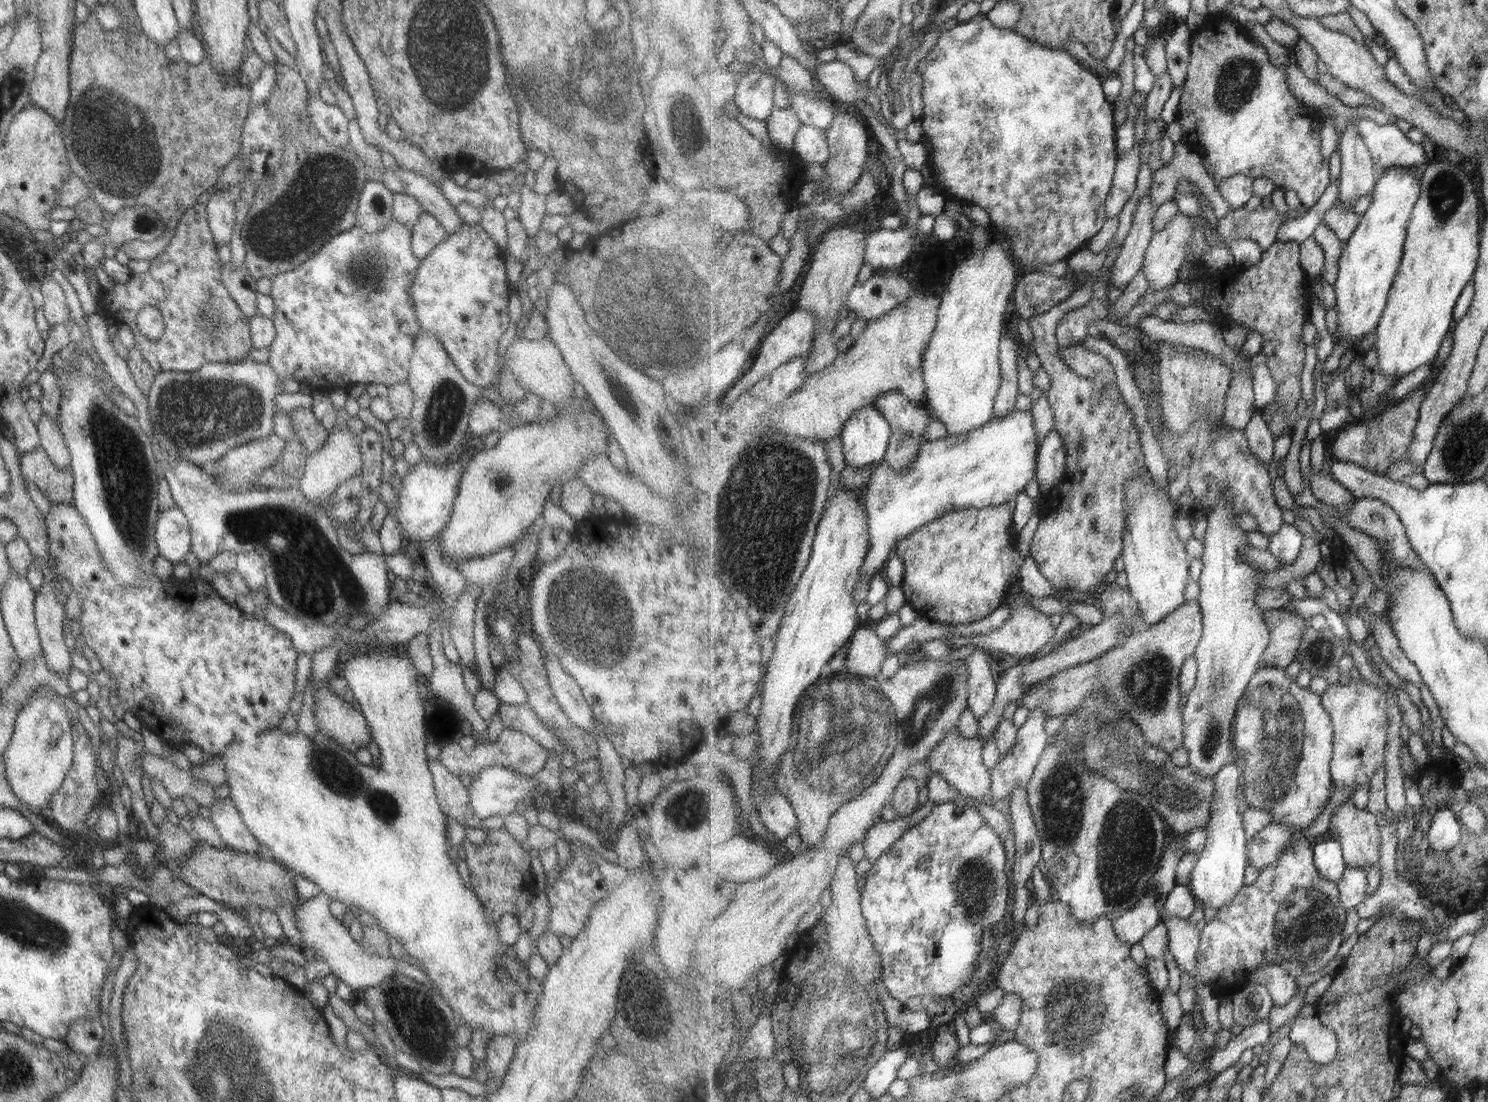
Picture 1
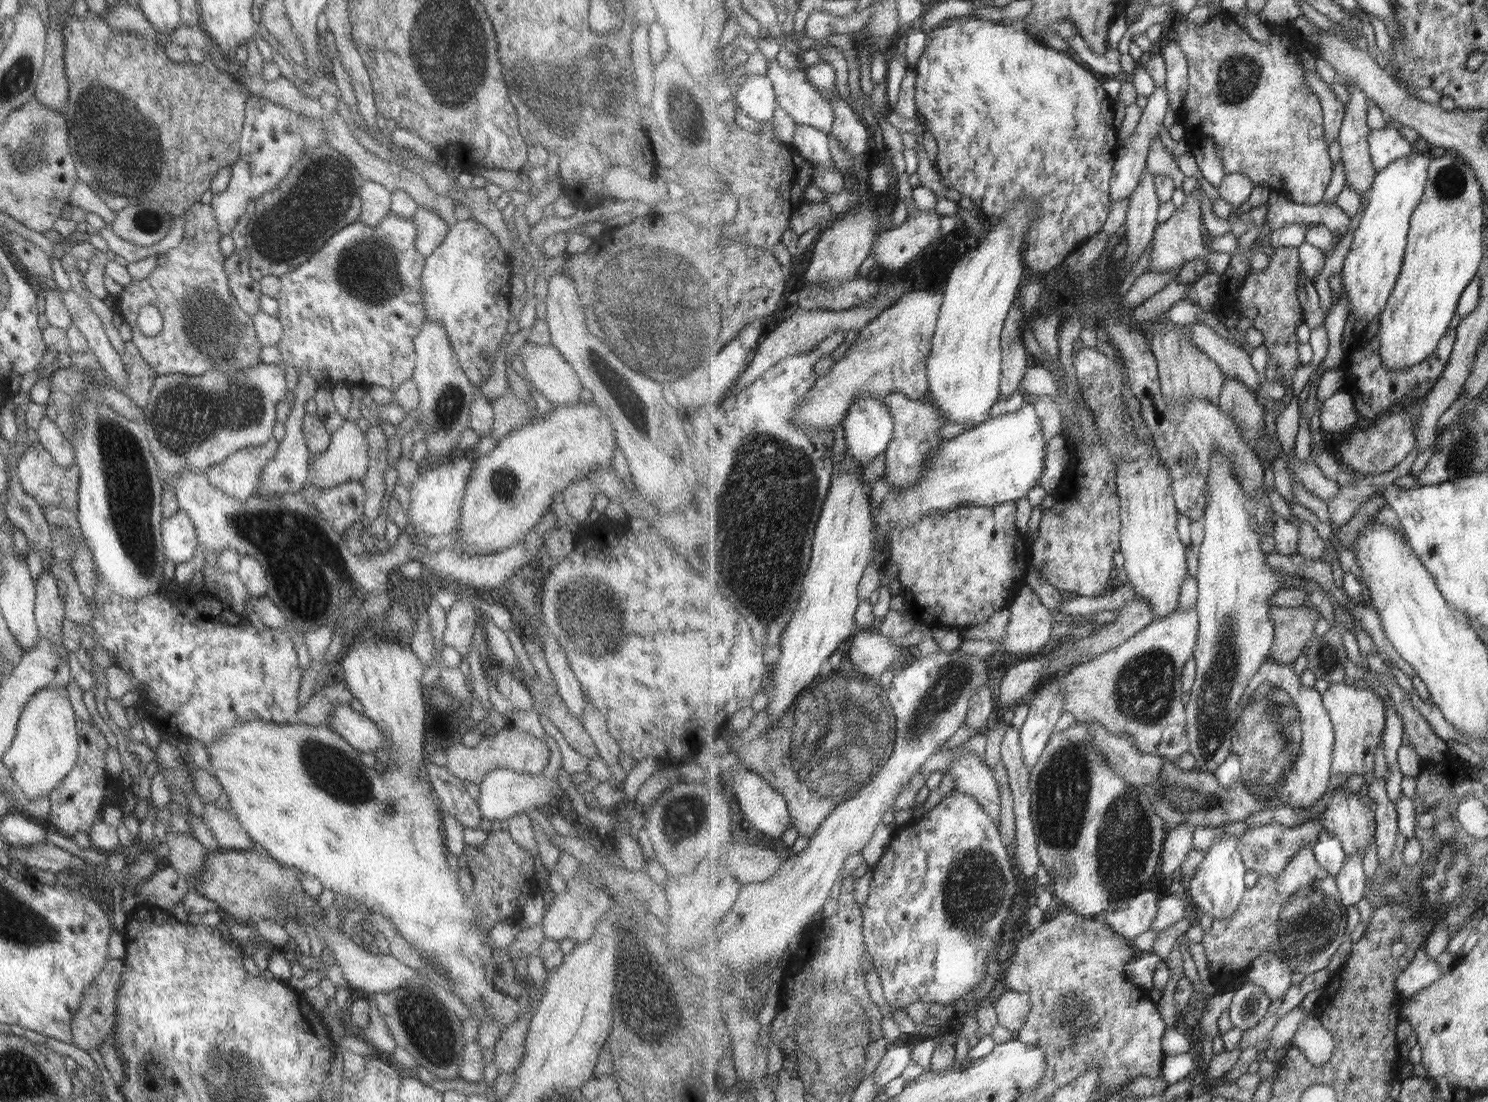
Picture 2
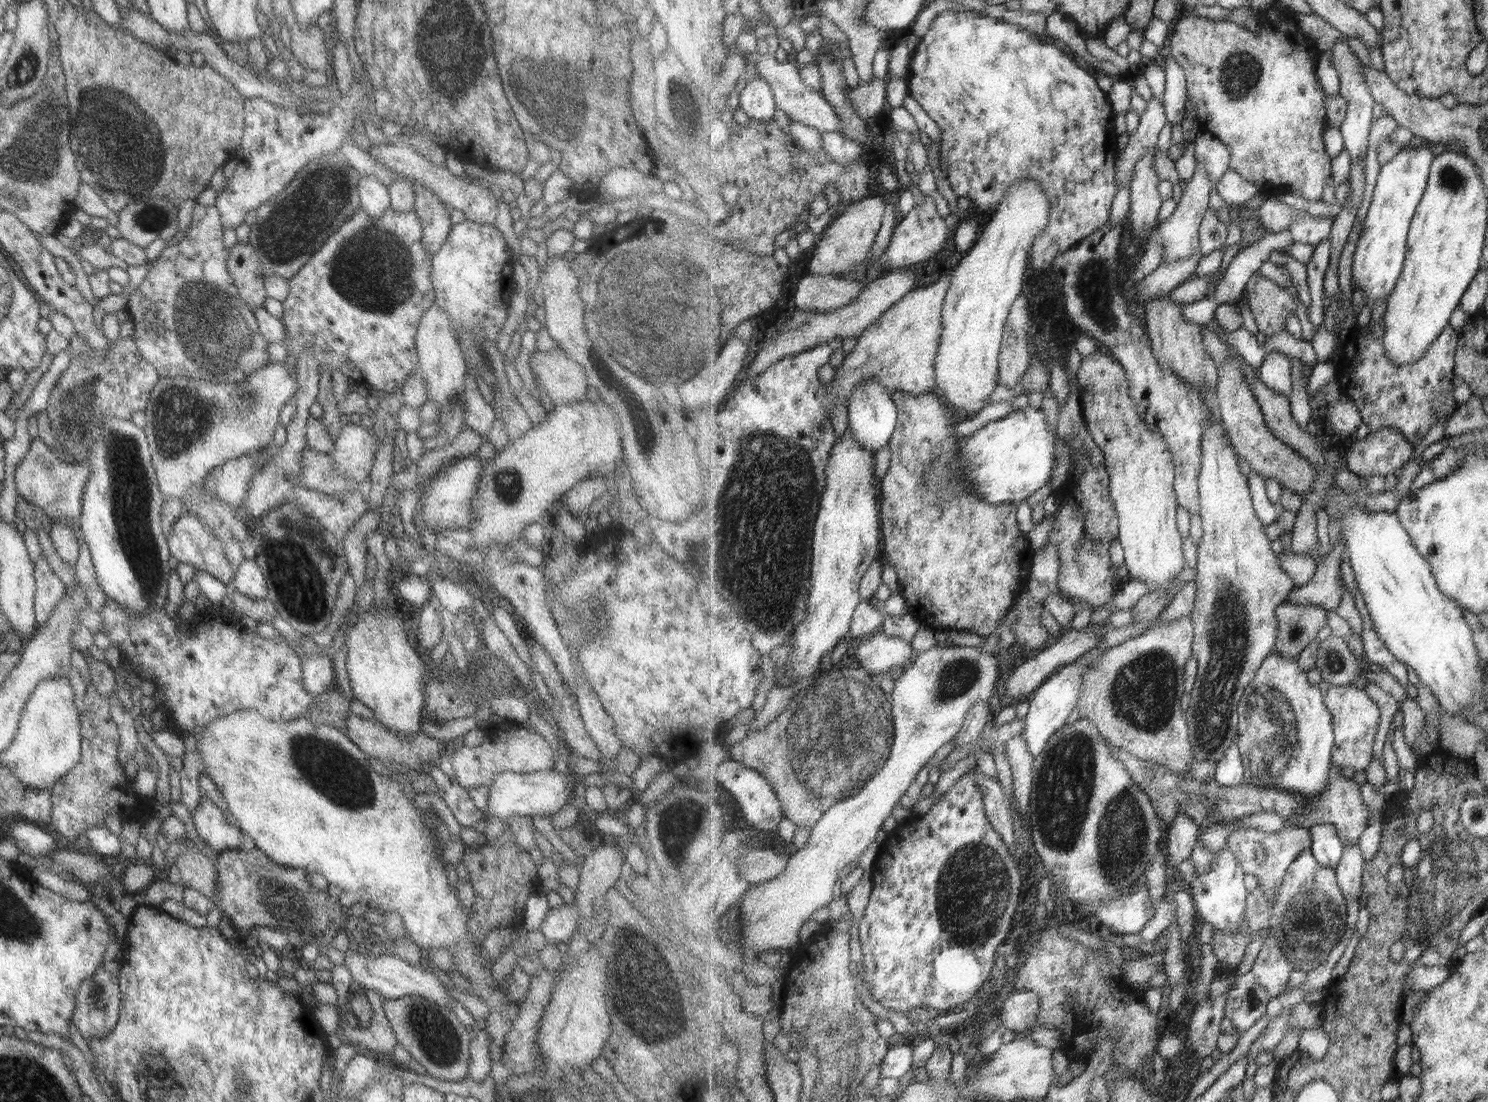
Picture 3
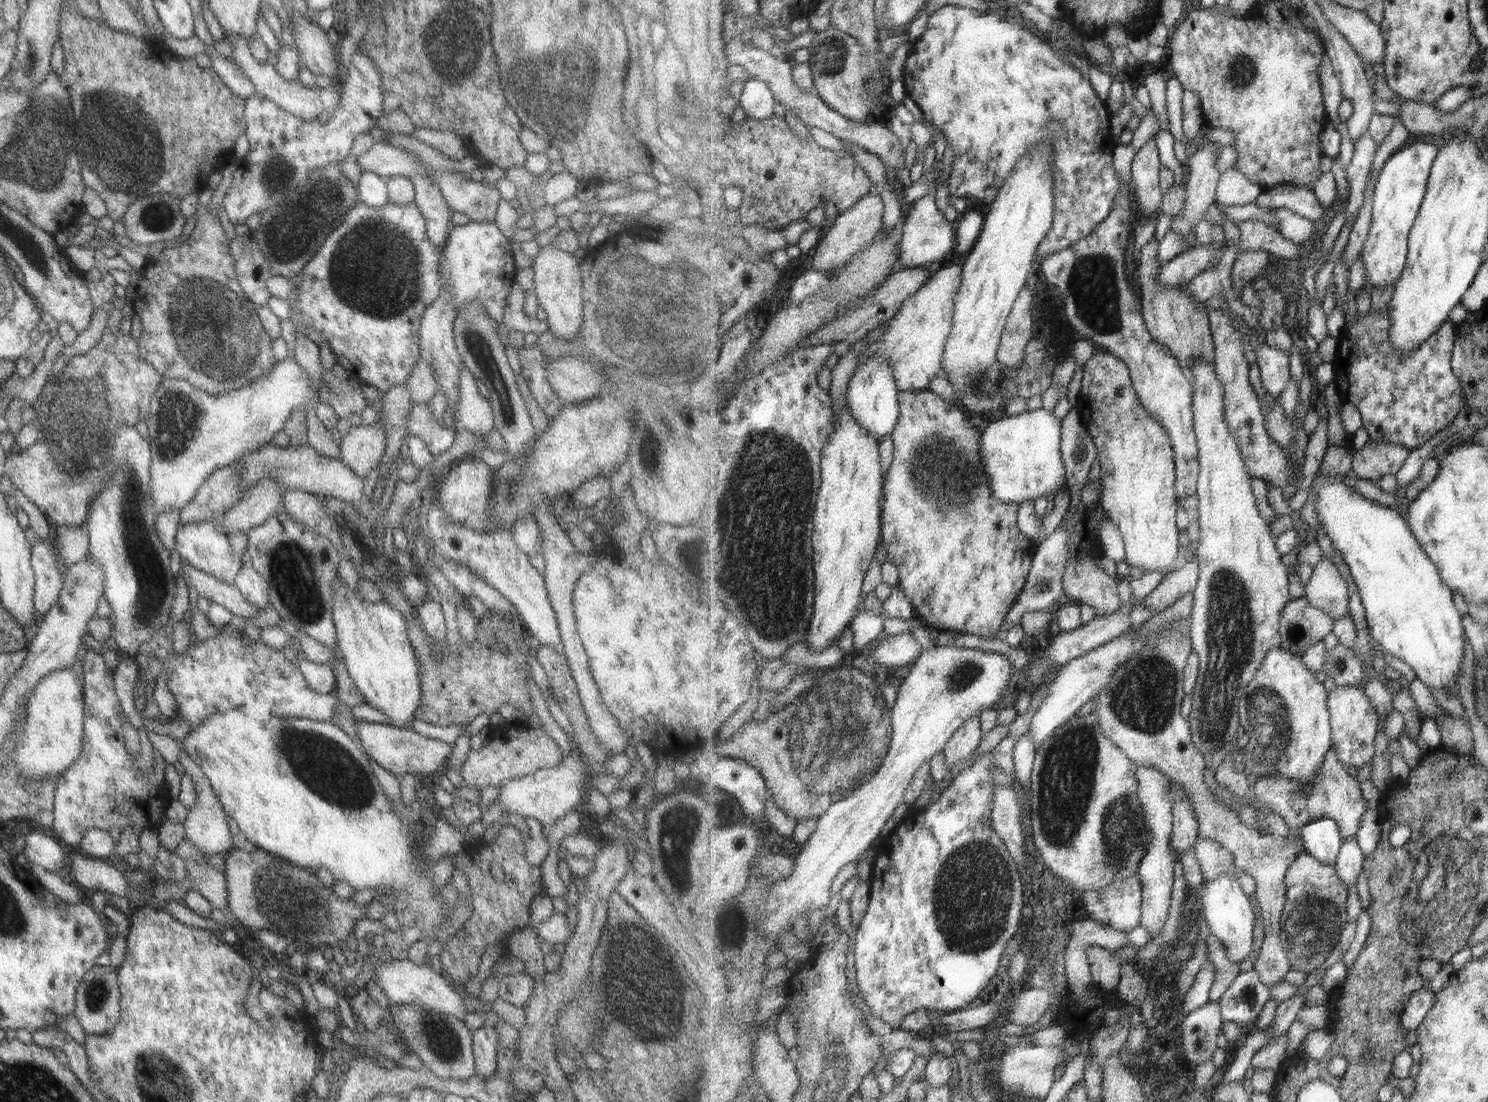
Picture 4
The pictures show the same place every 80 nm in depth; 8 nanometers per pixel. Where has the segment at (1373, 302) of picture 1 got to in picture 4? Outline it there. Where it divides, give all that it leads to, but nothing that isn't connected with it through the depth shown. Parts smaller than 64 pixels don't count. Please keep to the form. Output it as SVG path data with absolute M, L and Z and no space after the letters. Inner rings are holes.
M1421 139L1399 149L1382 168L1375 183L1372 219L1369 233L1361 251L1367 281L1373 288L1394 286L1402 277L1410 252L1410 234L1414 229L1430 182L1432 166L1440 148Z

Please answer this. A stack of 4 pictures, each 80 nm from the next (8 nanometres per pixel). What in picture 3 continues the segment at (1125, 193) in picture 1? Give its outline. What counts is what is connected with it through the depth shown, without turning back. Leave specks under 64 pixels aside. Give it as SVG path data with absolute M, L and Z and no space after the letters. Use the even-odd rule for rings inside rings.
M1151 98L1147 109L1139 116L1140 124L1130 136L1125 148L1119 152L1116 167L1118 187L1129 185L1134 177L1135 167L1141 157L1157 148L1160 135L1168 124L1166 107L1158 98Z

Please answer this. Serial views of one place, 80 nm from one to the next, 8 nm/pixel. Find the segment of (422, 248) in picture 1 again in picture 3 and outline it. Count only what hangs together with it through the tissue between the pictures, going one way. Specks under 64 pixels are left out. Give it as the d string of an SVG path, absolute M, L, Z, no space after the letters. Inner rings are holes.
M417 185L414 188L413 211L422 226L420 243L429 254L435 254L435 251L439 250L445 242L452 225L449 209L439 200L438 196L433 194L433 191Z

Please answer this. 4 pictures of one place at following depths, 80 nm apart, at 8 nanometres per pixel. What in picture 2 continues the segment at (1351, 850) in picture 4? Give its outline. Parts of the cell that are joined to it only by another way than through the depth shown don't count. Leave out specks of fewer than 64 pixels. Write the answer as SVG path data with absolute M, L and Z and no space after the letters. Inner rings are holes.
M1361 854L1348 856L1347 862L1339 874L1336 881L1339 890L1342 892L1342 901L1345 906L1356 905L1365 898L1366 892L1370 889L1366 886L1367 876L1364 868L1364 858Z

